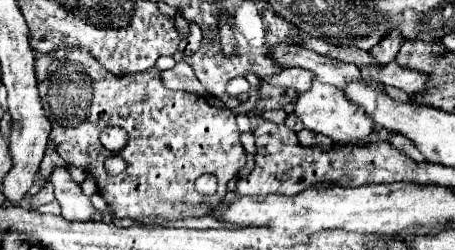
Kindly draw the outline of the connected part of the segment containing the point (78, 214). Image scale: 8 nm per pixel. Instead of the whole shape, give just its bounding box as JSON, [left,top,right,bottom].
[50,169,96,221]

